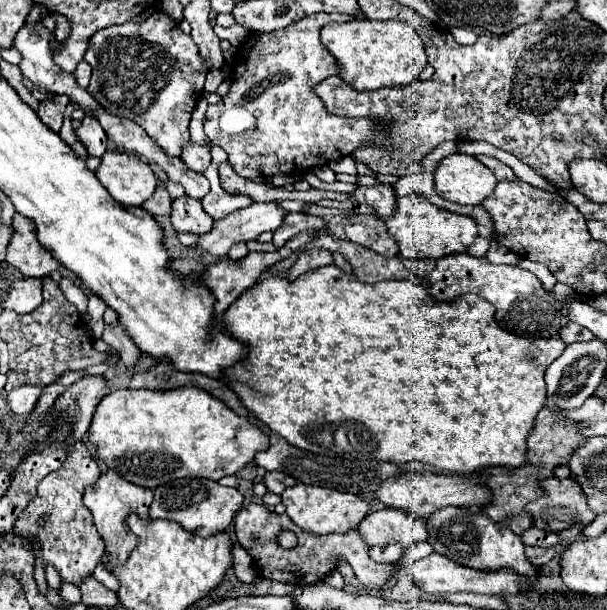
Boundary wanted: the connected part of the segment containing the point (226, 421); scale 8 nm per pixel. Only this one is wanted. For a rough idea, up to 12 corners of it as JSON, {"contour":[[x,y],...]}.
{"contour":[[113,390],[91,444],[145,488],[237,474],[269,436],[205,390]]}

